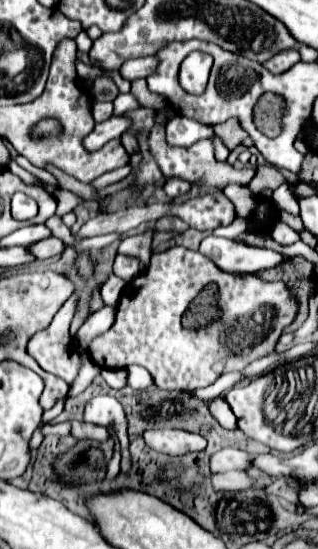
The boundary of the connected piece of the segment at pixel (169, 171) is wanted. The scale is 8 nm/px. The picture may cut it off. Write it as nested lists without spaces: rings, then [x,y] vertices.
[[[153,126],[151,132],[147,134],[147,146],[149,146],[151,156],[157,160],[157,164],[159,164],[159,168],[161,168],[166,179],[181,177],[184,180],[189,180],[192,186],[200,184],[200,181],[209,183],[211,186],[219,186],[219,188],[225,188],[230,183],[248,186],[253,178],[252,176],[256,173],[256,169],[250,165],[244,167],[246,169],[237,169],[229,166],[229,164],[217,162],[214,156],[213,142],[210,138],[199,140],[189,148],[175,148],[175,146],[167,144],[167,140],[165,140],[165,128]]]

